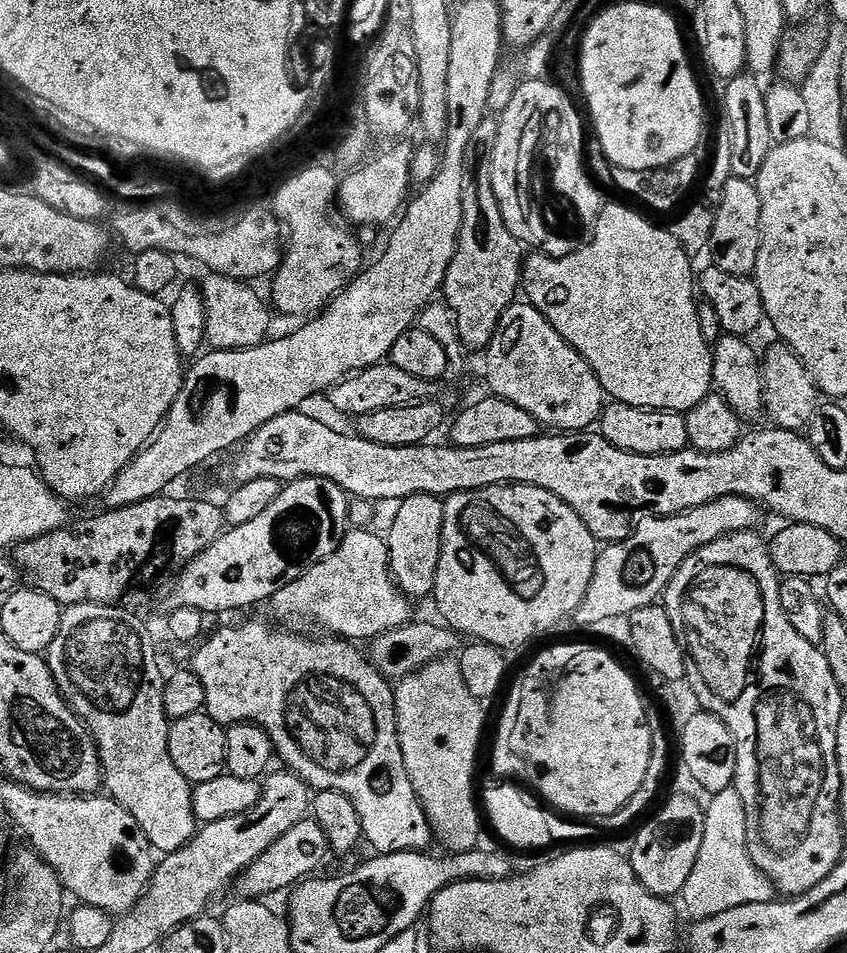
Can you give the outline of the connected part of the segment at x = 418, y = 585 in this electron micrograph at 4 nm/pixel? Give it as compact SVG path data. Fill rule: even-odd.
M414 494L395 505L396 517L392 529L386 532L388 562L392 566L392 579L401 592L413 601L431 597L436 590L436 575L444 537L444 500L430 494Z

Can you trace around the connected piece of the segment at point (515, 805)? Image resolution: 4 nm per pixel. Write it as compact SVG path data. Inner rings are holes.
M522 770L502 771L500 784L496 788L478 788L478 796L482 801L482 812L492 823L492 828L512 848L520 852L532 852L535 848L548 848L551 844L560 844L563 840L580 842L584 832L576 828L577 821L563 814L546 813L545 805L538 794L538 786L528 784L528 775Z

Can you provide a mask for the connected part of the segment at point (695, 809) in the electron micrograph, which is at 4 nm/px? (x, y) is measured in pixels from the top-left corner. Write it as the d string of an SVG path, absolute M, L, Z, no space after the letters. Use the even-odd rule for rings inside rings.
M671 795L658 815L638 832L628 856L636 876L656 896L673 898L681 895L701 852L705 838L705 809L692 797Z

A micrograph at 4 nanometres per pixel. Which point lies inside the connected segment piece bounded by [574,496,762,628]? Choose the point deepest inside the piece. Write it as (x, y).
(632, 574)

